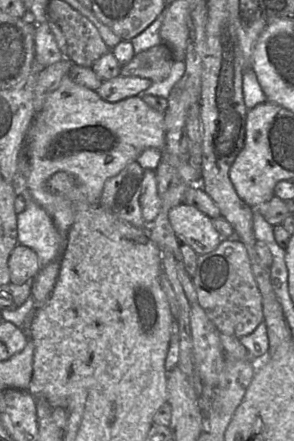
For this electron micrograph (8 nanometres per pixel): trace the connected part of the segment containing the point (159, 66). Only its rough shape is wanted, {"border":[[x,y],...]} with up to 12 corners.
{"border":[[165,44],[134,55],[122,66],[122,77],[159,82],[174,63]]}

